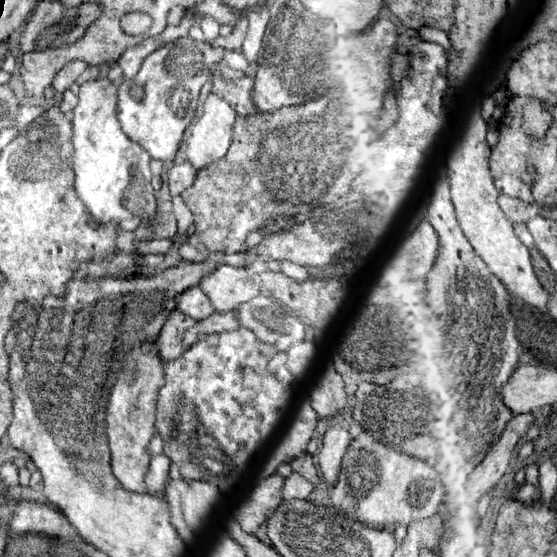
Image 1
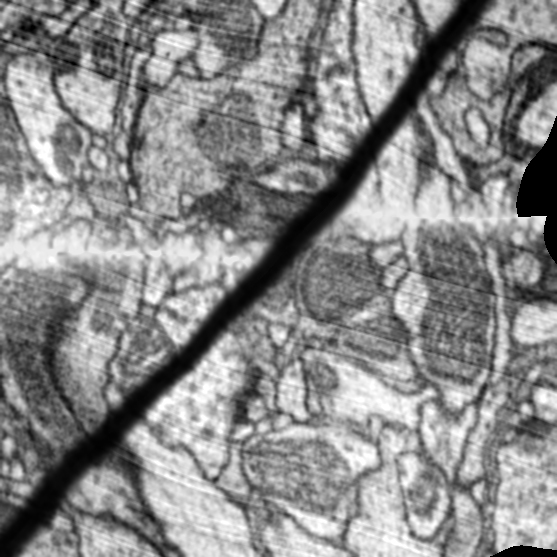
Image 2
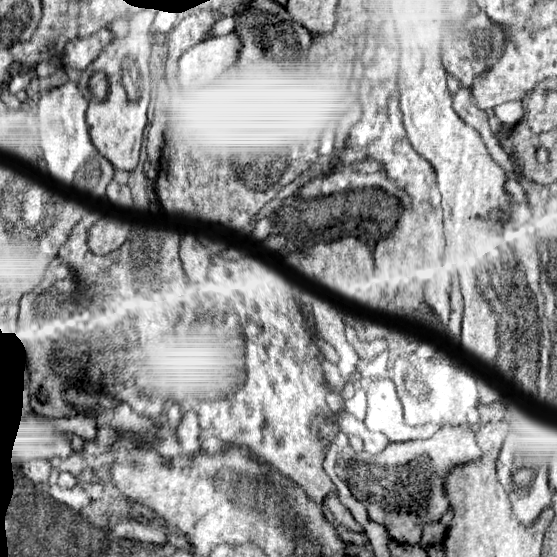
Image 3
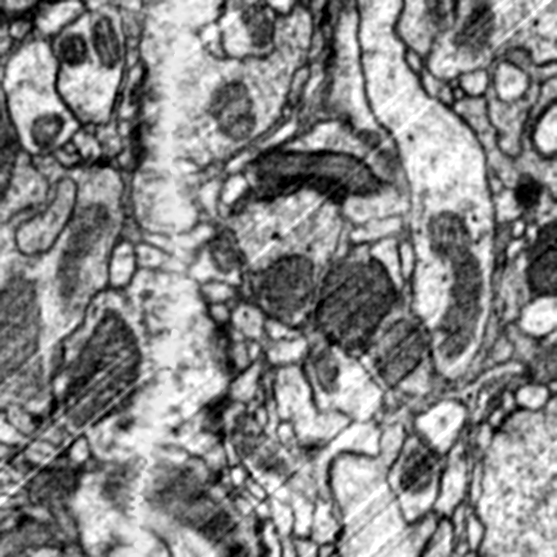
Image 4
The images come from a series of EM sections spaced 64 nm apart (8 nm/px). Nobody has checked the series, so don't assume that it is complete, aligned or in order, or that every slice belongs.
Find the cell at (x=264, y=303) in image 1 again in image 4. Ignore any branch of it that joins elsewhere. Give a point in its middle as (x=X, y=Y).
(x=217, y=262)

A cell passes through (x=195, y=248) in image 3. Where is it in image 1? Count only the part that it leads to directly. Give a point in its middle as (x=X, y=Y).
(x=170, y=346)

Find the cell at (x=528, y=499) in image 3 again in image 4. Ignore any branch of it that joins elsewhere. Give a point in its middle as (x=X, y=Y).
(x=416, y=478)

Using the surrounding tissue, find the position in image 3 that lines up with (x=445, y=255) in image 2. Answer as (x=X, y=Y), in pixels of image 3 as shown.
(x=499, y=281)

